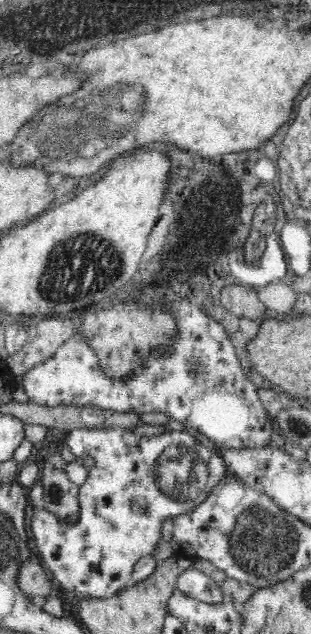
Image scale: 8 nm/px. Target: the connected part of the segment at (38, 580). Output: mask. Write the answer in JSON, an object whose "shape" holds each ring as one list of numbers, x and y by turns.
{"shape":[[30,557,23,559,18,563,16,569,17,587,23,593,28,594,33,601,39,601,38,597,49,593,50,583,46,574,38,563,34,563]]}

